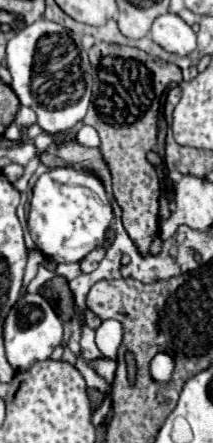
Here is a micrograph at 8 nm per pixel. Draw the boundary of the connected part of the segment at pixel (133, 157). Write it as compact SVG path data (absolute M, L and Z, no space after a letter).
M107 42L91 46L89 62L93 66L93 96L83 124L93 126L101 138L99 150L111 172L113 196L121 206L123 228L139 254L145 256L153 238L159 234L159 180L145 156L157 144L157 108L165 90L177 82L177 66L153 58L143 50Z

